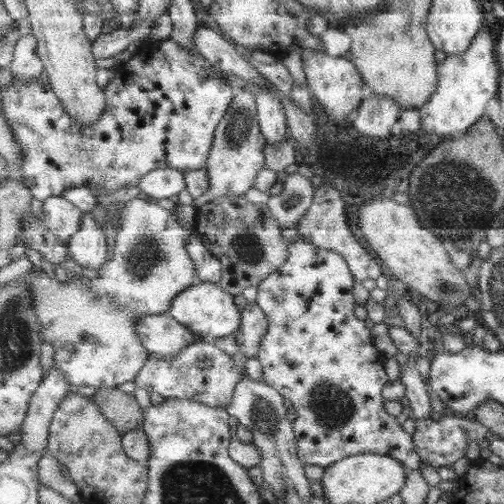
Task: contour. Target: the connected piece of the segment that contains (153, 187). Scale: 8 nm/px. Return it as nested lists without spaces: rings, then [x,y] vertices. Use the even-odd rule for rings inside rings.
[[[159,168],[143,176],[138,187],[146,198],[169,199],[187,190],[186,174],[177,168]]]

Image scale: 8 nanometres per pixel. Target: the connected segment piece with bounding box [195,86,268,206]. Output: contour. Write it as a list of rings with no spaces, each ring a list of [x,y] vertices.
[[[243,88],[231,103],[230,110],[217,127],[214,147],[210,150],[206,170],[210,179],[210,190],[195,200],[195,206],[203,206],[221,196],[243,196],[254,187],[259,172],[266,168],[266,136],[258,119],[257,91]]]

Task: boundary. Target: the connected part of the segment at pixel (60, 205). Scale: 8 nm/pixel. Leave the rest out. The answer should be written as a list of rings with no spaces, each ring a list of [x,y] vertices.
[[[53,196],[43,202],[43,219],[46,228],[67,243],[82,226],[84,213],[73,202]]]

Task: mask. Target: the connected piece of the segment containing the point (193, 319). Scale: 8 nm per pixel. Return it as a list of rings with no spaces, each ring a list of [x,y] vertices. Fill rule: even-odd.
[[[198,281],[187,291],[181,291],[171,304],[169,313],[198,336],[210,340],[235,335],[242,327],[242,311],[235,304],[235,295],[220,288],[217,283]]]

